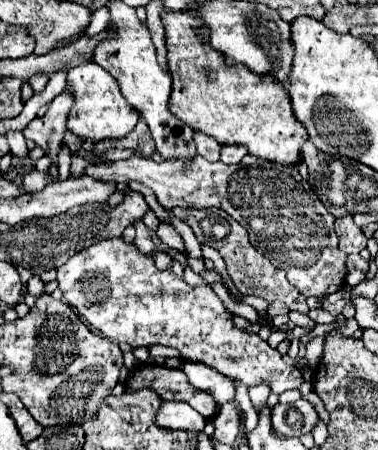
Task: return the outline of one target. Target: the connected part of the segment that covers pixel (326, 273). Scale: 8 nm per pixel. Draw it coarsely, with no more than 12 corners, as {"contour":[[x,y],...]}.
{"contour":[[91,164],[165,210],[221,208],[303,296],[345,286],[335,218],[297,166]]}

